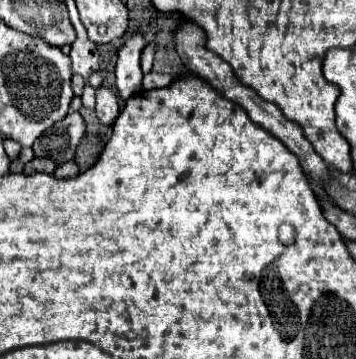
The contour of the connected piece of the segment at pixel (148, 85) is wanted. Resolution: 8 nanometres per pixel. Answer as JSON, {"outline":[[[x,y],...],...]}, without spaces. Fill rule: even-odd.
{"outline":[[[148,72],[144,74],[144,90],[154,90],[154,88],[164,88],[172,82],[170,74],[156,74],[156,72]]]}

